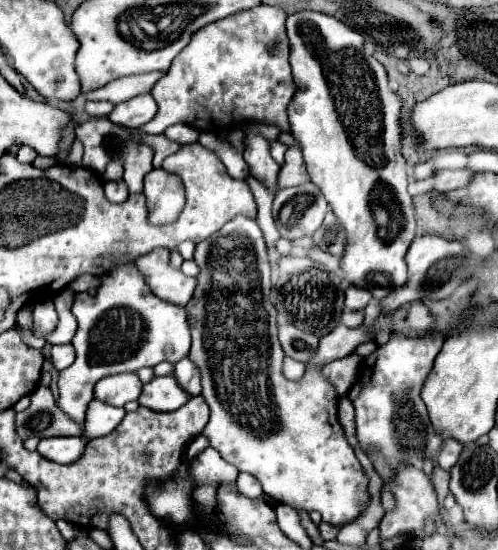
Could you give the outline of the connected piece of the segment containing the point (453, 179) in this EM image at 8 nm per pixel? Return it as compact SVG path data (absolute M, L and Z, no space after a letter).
M456 169L456 171L438 171L434 175L434 189L448 193L454 189L462 189L464 185L468 185L468 181L472 181L474 171L472 169Z

